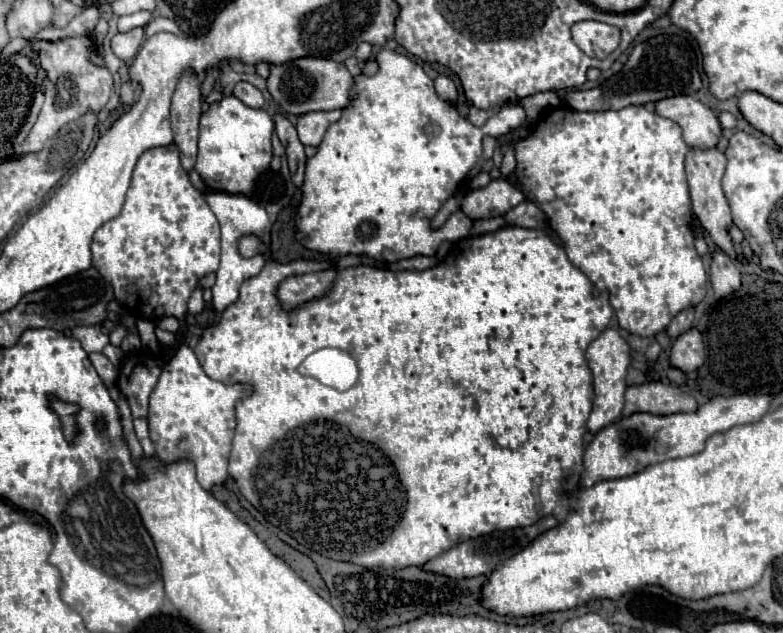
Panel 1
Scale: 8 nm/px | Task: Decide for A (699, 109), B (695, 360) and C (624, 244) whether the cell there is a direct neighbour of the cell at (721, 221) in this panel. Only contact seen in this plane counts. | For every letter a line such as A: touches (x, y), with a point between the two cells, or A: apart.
A: touches (703, 149)
B: apart
C: touches (687, 182)

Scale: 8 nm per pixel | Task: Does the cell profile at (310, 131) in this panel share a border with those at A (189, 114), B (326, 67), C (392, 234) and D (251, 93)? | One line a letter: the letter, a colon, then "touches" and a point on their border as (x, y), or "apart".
A: apart
B: touches (318, 111)
C: touches (329, 126)
D: apart

